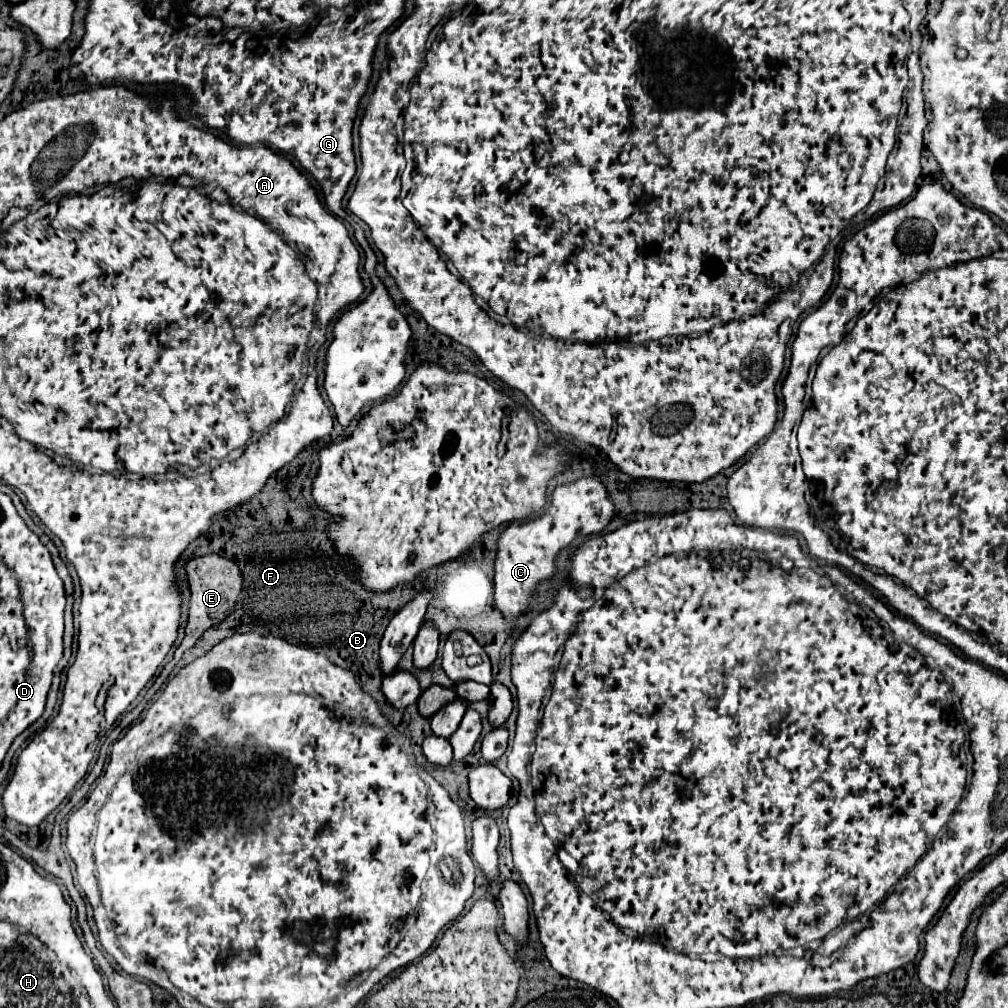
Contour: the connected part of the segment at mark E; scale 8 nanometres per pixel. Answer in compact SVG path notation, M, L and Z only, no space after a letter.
M220 555L196 557L196 559L190 559L186 563L184 571L186 571L186 579L190 583L190 603L188 603L188 623L186 623L185 627L185 637L174 652L173 658L164 665L153 685L148 690L146 697L149 696L151 698L162 687L169 674L182 658L183 653L195 645L196 639L200 635L208 627L220 623L236 607L236 595L238 595L238 591L242 587L242 575L240 575L240 569L238 569L238 565L234 561L224 559Z

